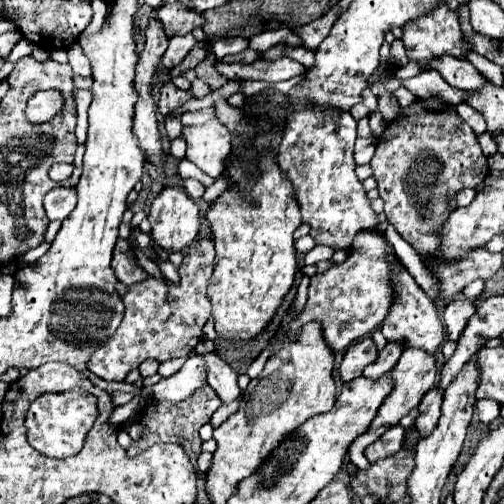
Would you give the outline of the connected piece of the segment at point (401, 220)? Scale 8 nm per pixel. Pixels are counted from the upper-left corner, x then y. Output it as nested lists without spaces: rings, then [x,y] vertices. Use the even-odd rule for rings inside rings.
[[[431,97],[415,101],[411,109],[403,109],[401,117],[395,119],[397,123],[391,123],[377,141],[377,151],[369,163],[379,197],[385,201],[387,219],[415,251],[427,255],[437,249],[437,233],[445,213],[455,209],[455,193],[463,187],[481,185],[489,173],[477,135],[461,117],[427,117],[445,107],[443,99]]]

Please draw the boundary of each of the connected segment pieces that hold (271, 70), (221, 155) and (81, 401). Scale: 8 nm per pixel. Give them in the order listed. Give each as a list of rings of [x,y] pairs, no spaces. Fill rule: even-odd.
[[[283,57],[277,61],[257,59],[251,65],[239,65],[239,63],[227,65],[223,61],[215,61],[215,69],[217,69],[217,73],[225,75],[227,79],[241,77],[245,81],[247,79],[261,79],[261,81],[269,81],[269,83],[285,81],[285,79],[291,79],[291,77],[297,77],[303,73],[303,65],[299,65],[297,61],[293,61],[289,57]]]
[[[211,119],[205,125],[187,125],[181,131],[187,141],[187,159],[209,177],[217,179],[225,169],[225,157],[231,153],[231,133],[219,121]]]
[[[81,387],[63,393],[46,393],[37,398],[25,417],[27,441],[39,453],[47,457],[69,457],[81,451],[85,433],[91,429],[97,417],[97,401],[93,395],[85,393]]]

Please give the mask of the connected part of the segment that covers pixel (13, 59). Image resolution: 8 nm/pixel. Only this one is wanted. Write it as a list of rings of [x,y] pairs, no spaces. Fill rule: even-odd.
[[[22,37],[6,57],[6,62],[16,63],[19,59],[31,55],[35,46],[35,44]]]

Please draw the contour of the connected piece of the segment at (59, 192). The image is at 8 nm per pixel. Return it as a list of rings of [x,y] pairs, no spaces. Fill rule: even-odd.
[[[55,187],[45,195],[45,211],[51,221],[53,219],[61,221],[61,217],[67,217],[75,209],[75,205],[77,193],[73,187]]]

